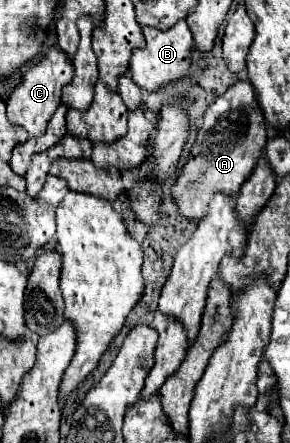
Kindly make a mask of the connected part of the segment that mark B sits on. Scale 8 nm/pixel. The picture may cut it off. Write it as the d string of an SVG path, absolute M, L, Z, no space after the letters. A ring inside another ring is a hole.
M178 21L168 31L160 31L156 27L142 27L142 33L146 37L146 47L134 49L130 59L130 77L134 83L148 91L158 91L162 85L176 81L184 77L190 69L190 57L192 57L192 31L188 29L186 21Z

